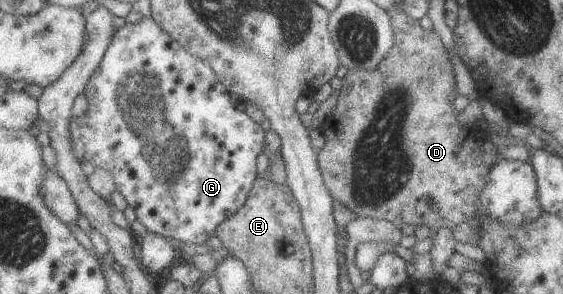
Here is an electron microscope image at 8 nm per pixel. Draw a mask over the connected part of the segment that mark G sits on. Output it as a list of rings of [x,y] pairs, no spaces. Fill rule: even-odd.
[[[145,16],[137,23],[127,22],[115,32],[103,61],[85,88],[85,96],[88,101],[86,112],[79,117],[73,116],[70,123],[74,154],[81,163],[91,162],[97,168],[111,171],[116,179],[118,191],[125,197],[129,207],[135,210],[138,221],[148,232],[161,234],[166,238],[173,237],[184,243],[201,245],[209,238],[215,237],[217,228],[226,219],[235,215],[248,201],[252,187],[259,178],[257,157],[261,155],[265,144],[267,145],[267,132],[261,122],[251,119],[247,113],[236,106],[232,93],[224,83],[221,83],[211,64],[187,51],[152,16]]]

